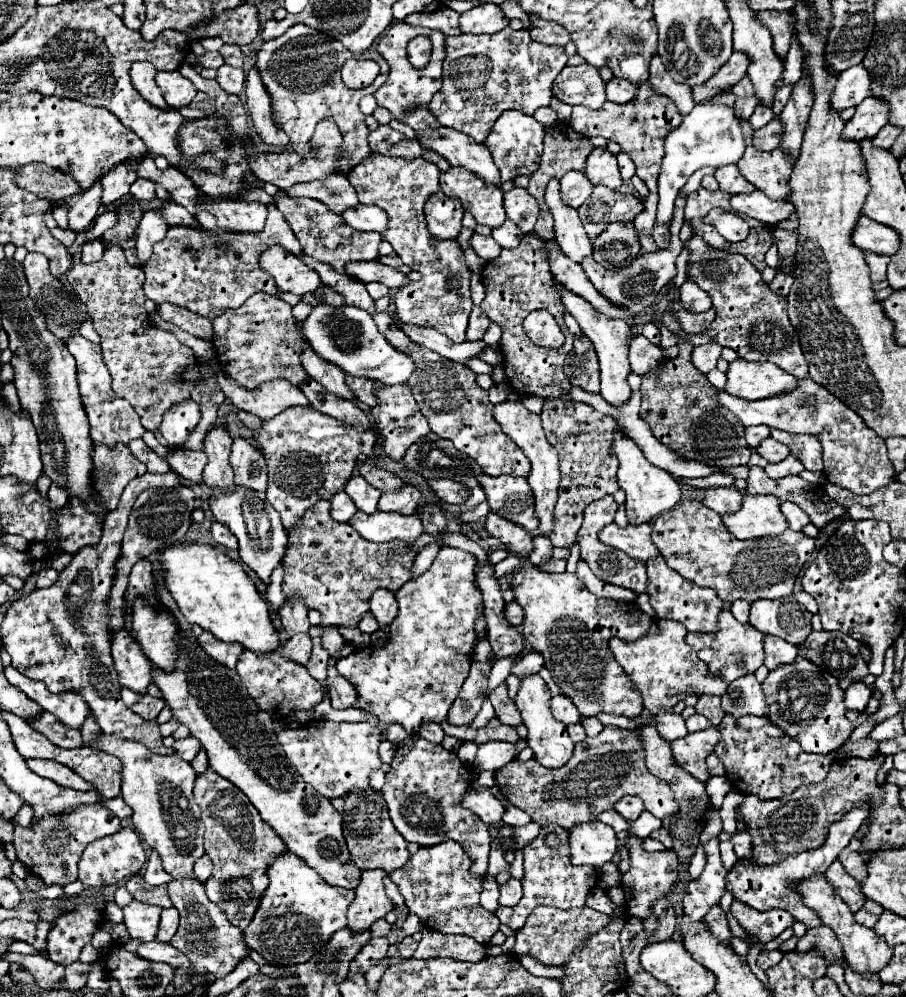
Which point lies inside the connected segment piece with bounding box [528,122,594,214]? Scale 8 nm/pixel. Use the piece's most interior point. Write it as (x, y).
(564, 149)

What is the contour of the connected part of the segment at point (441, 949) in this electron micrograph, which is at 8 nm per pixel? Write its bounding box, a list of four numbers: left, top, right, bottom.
[414,928,486,962]

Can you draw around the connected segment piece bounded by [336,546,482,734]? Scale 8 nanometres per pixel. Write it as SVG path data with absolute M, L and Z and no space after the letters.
M442 546L432 566L396 592L398 616L390 626L390 638L386 646L366 646L336 662L338 672L358 692L354 708L374 714L380 724L400 724L408 734L416 734L424 722L440 724L448 718L448 710L458 698L458 692L468 676L474 652L474 624L478 618L478 604L482 602L482 594L474 584L474 566L476 558L470 552Z

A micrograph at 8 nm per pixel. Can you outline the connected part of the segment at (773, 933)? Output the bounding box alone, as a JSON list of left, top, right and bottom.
[730,900,794,944]

